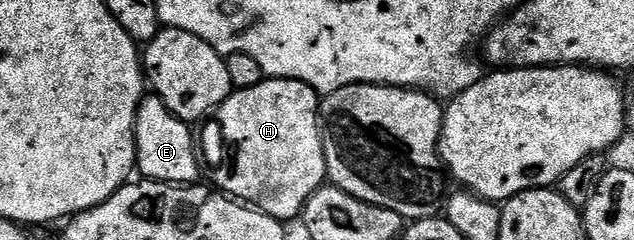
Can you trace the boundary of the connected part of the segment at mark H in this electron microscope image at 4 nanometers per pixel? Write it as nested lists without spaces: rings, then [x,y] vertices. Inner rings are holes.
[[[263,79],[256,87],[247,89],[234,89],[225,103],[219,105],[216,110],[218,125],[222,128],[222,137],[226,140],[226,162],[218,169],[217,188],[221,192],[245,203],[247,206],[259,209],[262,213],[272,215],[277,221],[290,223],[290,220],[301,218],[302,210],[306,208],[308,199],[318,189],[323,188],[327,180],[326,175],[326,156],[322,146],[322,130],[320,128],[320,97],[314,92],[312,87],[308,87],[299,81],[280,81],[277,79]]]

